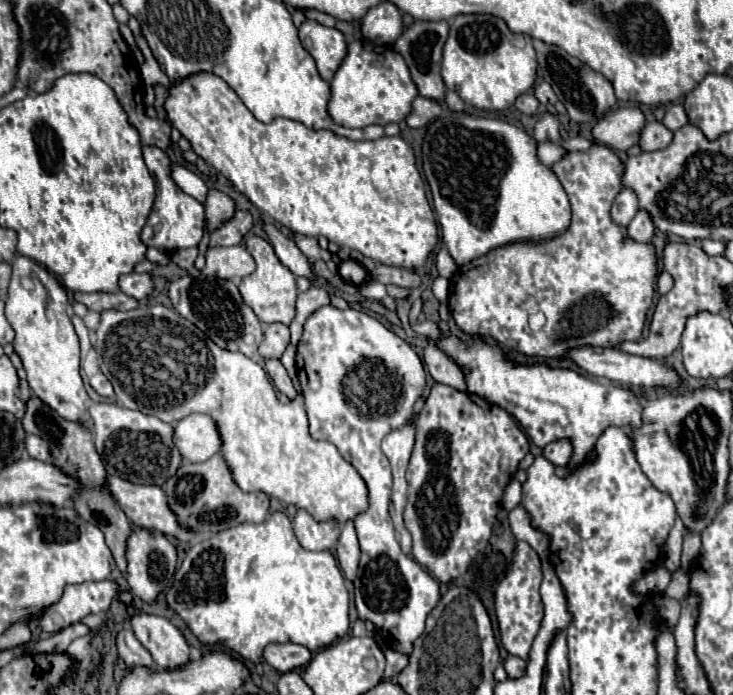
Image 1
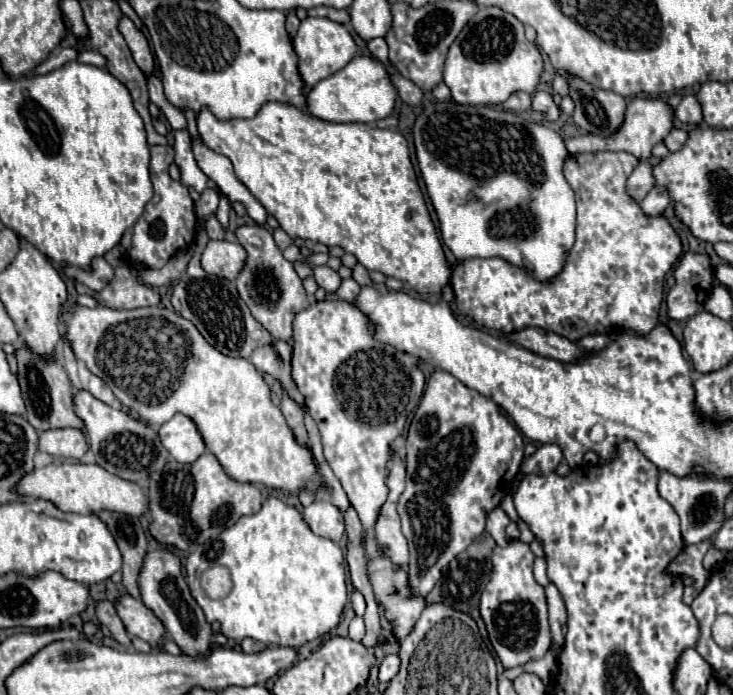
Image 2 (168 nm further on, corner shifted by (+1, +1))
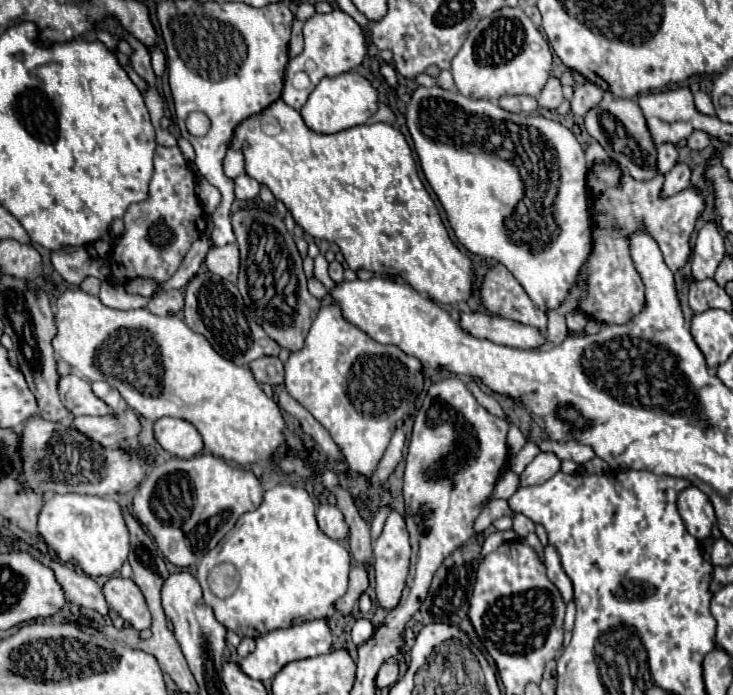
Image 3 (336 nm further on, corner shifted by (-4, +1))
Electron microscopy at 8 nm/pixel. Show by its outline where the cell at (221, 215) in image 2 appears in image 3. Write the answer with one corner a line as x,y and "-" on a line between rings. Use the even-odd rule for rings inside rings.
162,1
156,9
162,37
166,43
166,59
168,59
168,77
170,77
170,89
176,105
176,117
178,127
182,131
182,137
188,139
196,151
194,165
198,169
198,175
202,175
208,183
220,189
222,201
218,209
210,215
212,219
212,249
234,243
234,231
230,223
230,205
234,201
234,179
224,175
222,161
232,141
232,131
248,117
260,113
268,105
280,99
282,85
284,85
284,69
288,63
288,41
292,31
294,15
290,7
284,1
270,3
264,7
252,7
246,3
200,3
200,1
-
192,111
204,111
212,125
210,131
204,137
194,137
186,131
186,117

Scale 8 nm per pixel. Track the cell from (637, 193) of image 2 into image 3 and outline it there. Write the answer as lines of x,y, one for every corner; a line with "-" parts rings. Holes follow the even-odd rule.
666,143
658,145
658,169
660,173
668,173
678,159
678,147
676,143

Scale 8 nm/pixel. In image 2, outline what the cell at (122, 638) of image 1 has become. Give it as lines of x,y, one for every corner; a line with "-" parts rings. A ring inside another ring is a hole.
101,601
101,603
97,605
97,617
99,617
99,623
109,629
111,637
113,637
119,645
123,645
123,647
127,647
127,649
131,647
131,639
129,639
129,635
127,635
127,631
125,631
125,625
123,625
123,621
119,619
119,615
117,615
117,611
115,611
115,605
113,605
111,601

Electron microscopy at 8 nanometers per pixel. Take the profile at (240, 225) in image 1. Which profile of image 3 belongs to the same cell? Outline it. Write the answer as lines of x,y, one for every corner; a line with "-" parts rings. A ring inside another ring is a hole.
240,173
236,177
236,197
238,199
254,199
258,195
258,191
260,191
260,185
250,175

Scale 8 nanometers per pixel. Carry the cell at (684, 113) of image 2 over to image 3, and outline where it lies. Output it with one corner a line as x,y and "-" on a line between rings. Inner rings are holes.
698,91
698,93
694,95
694,103
696,103
696,109
698,109
700,113
714,115
714,105
712,105
710,97
708,97
704,91

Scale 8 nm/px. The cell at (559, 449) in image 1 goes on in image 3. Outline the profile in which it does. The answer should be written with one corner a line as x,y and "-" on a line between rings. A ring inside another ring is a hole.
540,453
520,473
520,487
526,487
526,485
542,485
542,483
546,483
558,471
560,471
560,459
554,453

